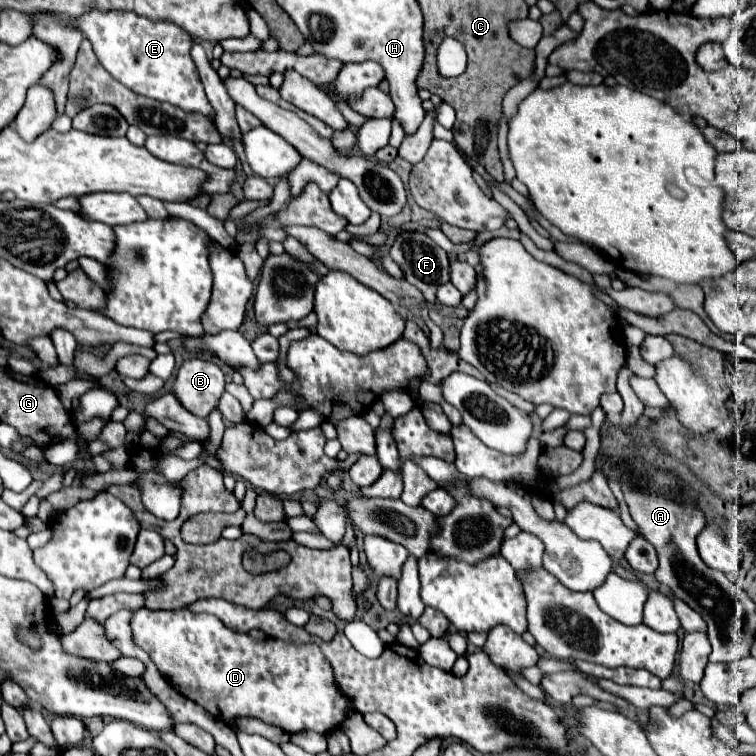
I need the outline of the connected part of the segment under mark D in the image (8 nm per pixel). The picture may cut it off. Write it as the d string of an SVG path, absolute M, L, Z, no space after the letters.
M141 607L133 611L131 629L135 645L143 647L143 651L151 655L151 661L159 667L163 679L167 679L171 687L187 695L187 699L199 703L205 711L209 711L223 723L233 723L233 719L239 717L255 717L287 733L329 733L331 729L341 727L349 713L355 713L353 699L341 693L335 683L333 669L327 663L327 657L323 655L323 651L319 651L315 643L295 645L275 637L259 641L253 639L249 633L239 635L237 631L229 631L229 627L223 627L223 621L215 615L193 613L189 609L151 611L147 607Z

